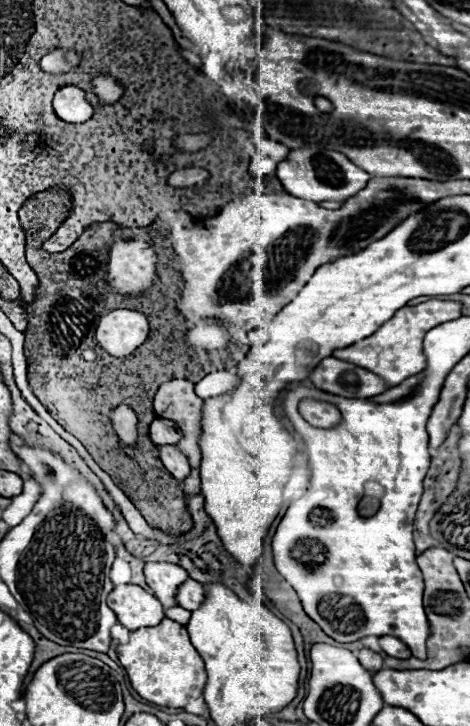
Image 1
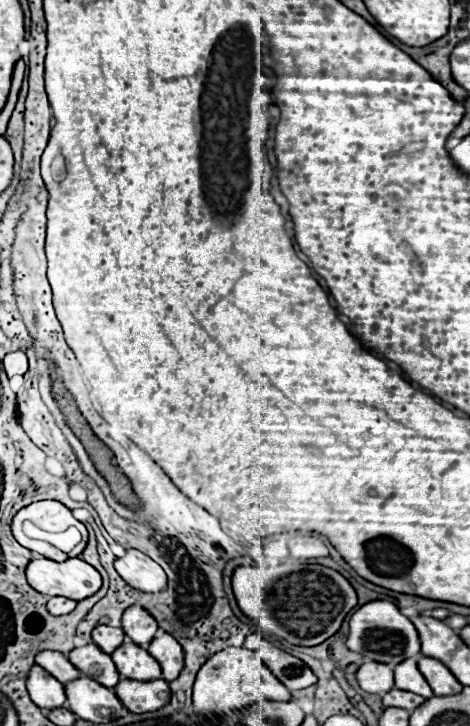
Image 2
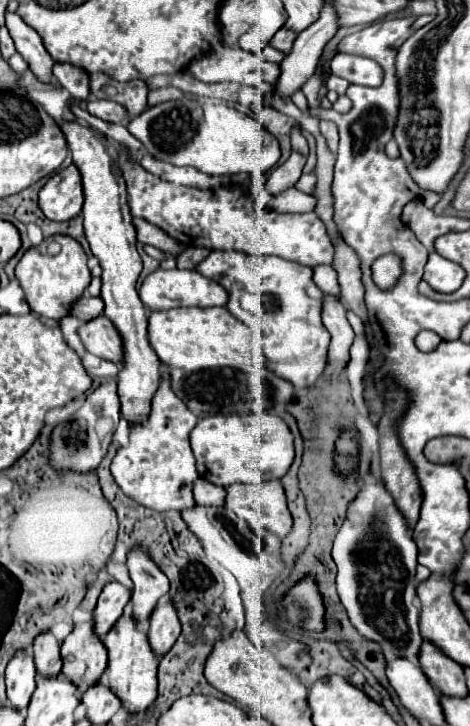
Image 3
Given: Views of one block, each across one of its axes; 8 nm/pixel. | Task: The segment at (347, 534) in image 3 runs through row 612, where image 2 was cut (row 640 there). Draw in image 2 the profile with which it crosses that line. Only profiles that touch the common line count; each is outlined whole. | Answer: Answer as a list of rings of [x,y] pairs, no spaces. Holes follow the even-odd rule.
[[[374,600],[360,606],[350,618],[350,634],[348,634],[348,648],[352,652],[362,654],[368,660],[384,662],[390,666],[398,666],[400,662],[412,658],[420,652],[420,640],[414,624],[400,614],[398,606],[386,600]]]

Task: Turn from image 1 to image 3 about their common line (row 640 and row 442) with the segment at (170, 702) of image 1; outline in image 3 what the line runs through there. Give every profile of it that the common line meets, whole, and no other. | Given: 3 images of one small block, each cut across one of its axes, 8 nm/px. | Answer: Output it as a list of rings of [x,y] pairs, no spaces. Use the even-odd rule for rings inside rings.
[[[162,364],[160,386],[152,398],[146,420],[130,428],[128,446],[118,448],[110,466],[114,482],[122,488],[122,492],[128,498],[158,512],[164,512],[164,510],[182,512],[196,504],[192,486],[194,486],[194,480],[198,478],[198,472],[196,472],[196,460],[190,448],[190,432],[196,426],[196,422],[198,418],[172,392],[168,368]]]

